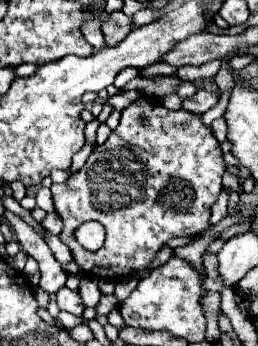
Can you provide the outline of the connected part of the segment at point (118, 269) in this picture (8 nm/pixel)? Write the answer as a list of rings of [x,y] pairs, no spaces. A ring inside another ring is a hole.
[[[141,96],[133,104],[129,104],[121,112],[119,126],[111,132],[105,144],[95,146],[87,164],[81,172],[73,174],[65,184],[53,184],[53,202],[55,212],[63,220],[61,242],[67,244],[73,252],[75,262],[81,266],[83,272],[97,278],[123,278],[123,276],[137,276],[145,278],[149,272],[145,266],[157,256],[163,244],[175,236],[199,236],[211,224],[211,206],[217,200],[223,184],[221,176],[225,172],[225,160],[221,152],[221,144],[215,140],[211,128],[207,128],[199,114],[187,110],[167,110],[161,102]],[[135,124],[143,126],[141,134],[133,134]],[[95,220],[105,226],[107,238],[99,252],[85,250],[75,240],[75,230],[87,222]]]

